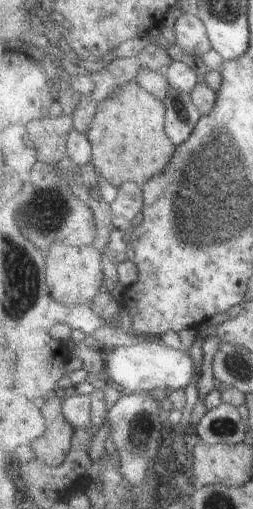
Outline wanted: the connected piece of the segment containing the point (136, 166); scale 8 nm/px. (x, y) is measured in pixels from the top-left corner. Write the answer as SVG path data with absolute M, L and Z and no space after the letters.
M132 79L124 89L100 104L89 132L95 146L97 168L118 188L129 182L143 187L169 166L177 152L177 145L165 130L166 102L145 90L137 79Z

